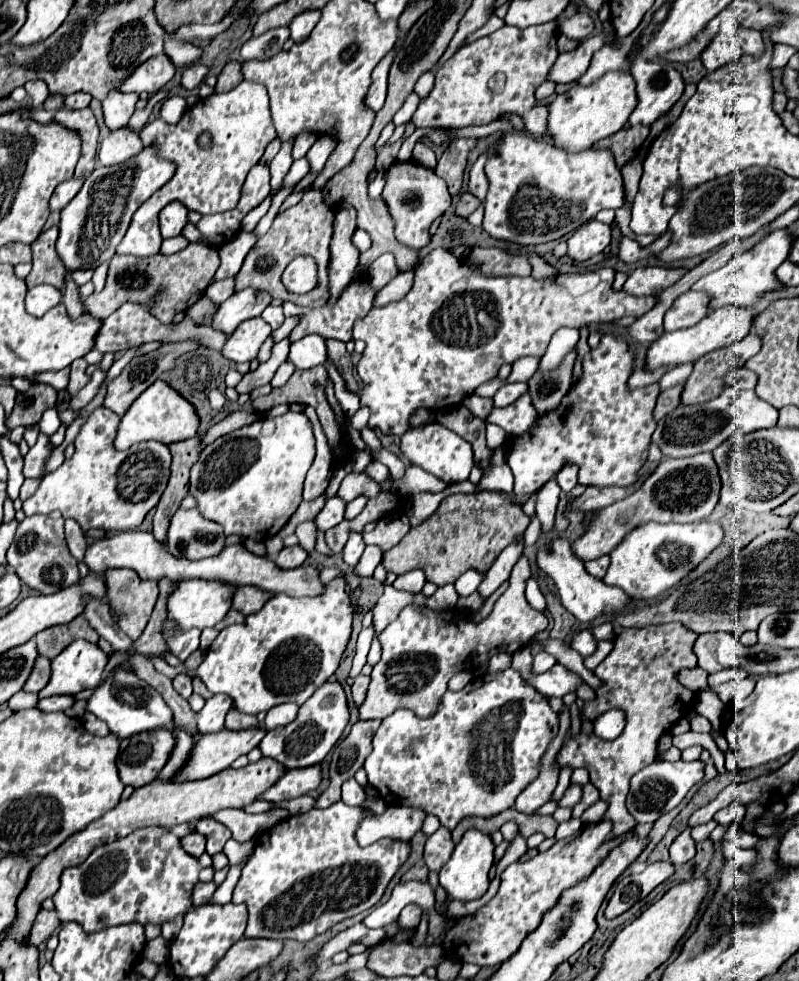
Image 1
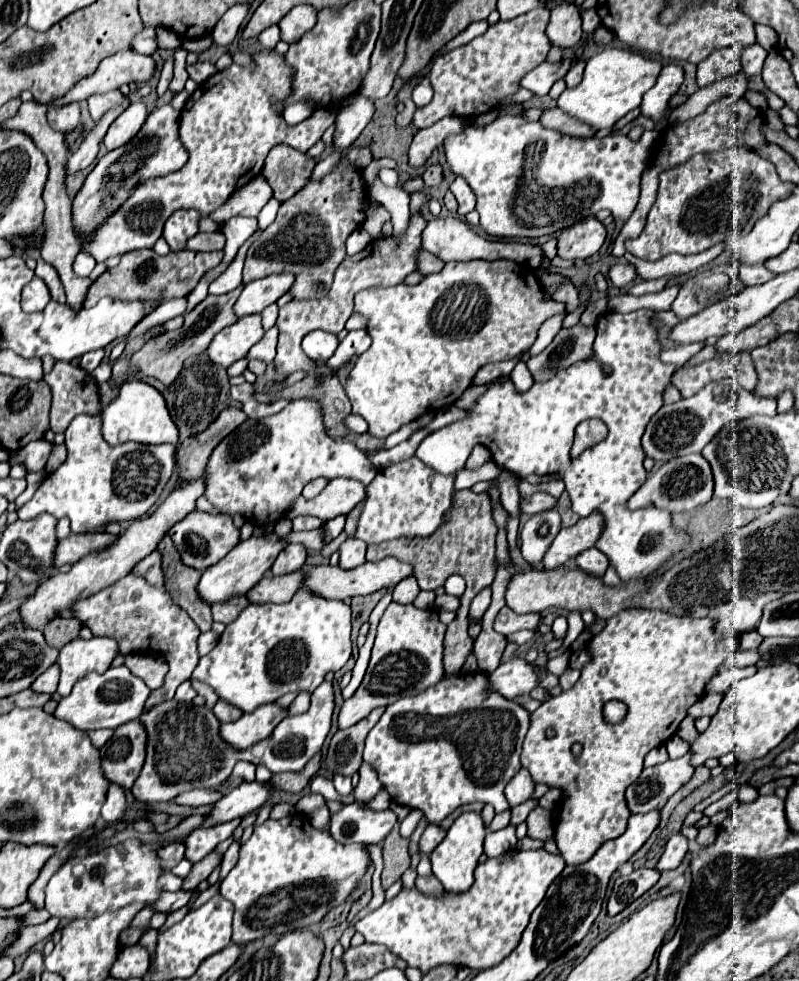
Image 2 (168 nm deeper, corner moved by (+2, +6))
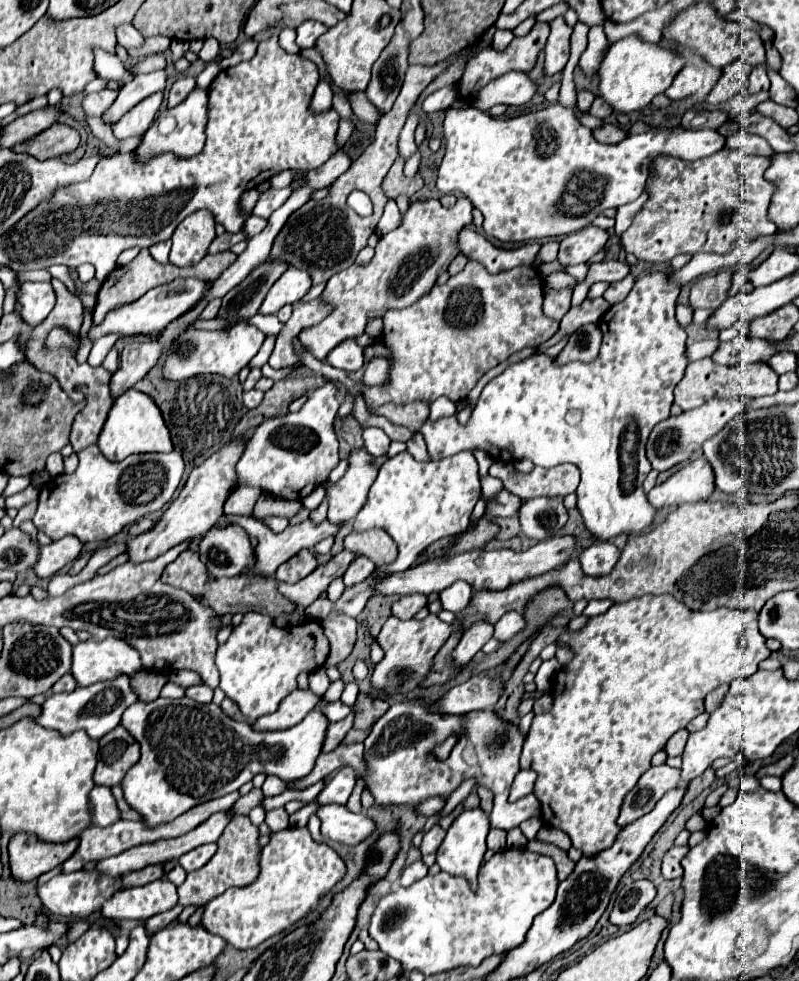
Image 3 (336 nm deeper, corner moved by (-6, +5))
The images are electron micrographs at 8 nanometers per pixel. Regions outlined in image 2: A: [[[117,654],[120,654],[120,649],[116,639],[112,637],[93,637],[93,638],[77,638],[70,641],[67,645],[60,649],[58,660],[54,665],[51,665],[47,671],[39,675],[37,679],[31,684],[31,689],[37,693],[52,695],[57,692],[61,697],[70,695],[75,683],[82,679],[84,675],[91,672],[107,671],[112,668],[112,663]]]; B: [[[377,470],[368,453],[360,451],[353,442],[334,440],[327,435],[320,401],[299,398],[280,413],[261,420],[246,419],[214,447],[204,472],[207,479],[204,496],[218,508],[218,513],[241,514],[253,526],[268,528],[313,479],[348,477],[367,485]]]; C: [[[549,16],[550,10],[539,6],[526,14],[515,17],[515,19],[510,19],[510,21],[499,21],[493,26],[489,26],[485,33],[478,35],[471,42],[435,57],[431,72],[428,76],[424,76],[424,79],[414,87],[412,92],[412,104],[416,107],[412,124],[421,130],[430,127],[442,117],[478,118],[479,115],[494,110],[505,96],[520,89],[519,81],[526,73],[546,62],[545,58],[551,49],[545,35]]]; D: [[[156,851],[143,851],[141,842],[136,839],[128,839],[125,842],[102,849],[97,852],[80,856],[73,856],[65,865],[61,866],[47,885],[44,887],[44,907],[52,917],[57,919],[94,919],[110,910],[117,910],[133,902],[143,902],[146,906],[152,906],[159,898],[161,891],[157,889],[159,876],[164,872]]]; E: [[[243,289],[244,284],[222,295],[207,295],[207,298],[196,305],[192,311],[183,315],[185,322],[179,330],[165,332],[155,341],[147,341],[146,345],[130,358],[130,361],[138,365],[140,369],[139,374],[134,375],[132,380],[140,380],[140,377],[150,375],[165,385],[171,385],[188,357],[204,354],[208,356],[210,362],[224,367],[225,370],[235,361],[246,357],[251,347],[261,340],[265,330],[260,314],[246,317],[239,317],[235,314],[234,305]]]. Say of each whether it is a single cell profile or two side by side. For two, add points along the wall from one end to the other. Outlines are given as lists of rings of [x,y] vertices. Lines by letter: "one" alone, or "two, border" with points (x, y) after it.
A: two, border (57, 662), (59, 680), (56, 691)
B: one
C: two, border (428, 76), (427, 78), (433, 92), (432, 98), (426, 105), (416, 109)
D: one
E: two, border (240, 317), (225, 326), (210, 341), (204, 352), (205, 354)

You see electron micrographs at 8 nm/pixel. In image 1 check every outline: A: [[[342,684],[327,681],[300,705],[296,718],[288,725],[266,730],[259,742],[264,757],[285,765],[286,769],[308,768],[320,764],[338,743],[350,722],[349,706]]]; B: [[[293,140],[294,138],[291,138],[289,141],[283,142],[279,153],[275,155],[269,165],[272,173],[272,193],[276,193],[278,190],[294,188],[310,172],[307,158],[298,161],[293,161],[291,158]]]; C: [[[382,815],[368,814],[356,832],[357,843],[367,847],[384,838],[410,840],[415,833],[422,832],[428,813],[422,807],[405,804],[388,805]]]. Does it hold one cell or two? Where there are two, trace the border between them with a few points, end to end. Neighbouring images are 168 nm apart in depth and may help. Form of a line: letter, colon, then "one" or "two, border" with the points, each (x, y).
A: one
B: two, border (293, 161), (284, 174), (280, 189)
C: one

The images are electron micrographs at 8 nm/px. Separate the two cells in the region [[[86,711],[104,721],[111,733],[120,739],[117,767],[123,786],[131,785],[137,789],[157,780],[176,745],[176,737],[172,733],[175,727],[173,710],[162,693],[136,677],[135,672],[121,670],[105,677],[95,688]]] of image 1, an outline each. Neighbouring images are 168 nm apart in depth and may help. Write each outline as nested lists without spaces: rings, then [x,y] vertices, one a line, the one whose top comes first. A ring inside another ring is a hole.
[[[121,670],[115,675],[105,677],[102,684],[98,685],[89,697],[86,711],[104,721],[111,733],[120,740],[125,740],[136,733],[175,727],[173,710],[165,702],[163,694],[158,693],[157,689],[148,685],[146,681],[136,677],[135,672]]]
[[[166,728],[136,733],[120,740],[117,767],[123,786],[131,785],[137,789],[156,781],[172,757],[175,745],[172,729]]]

